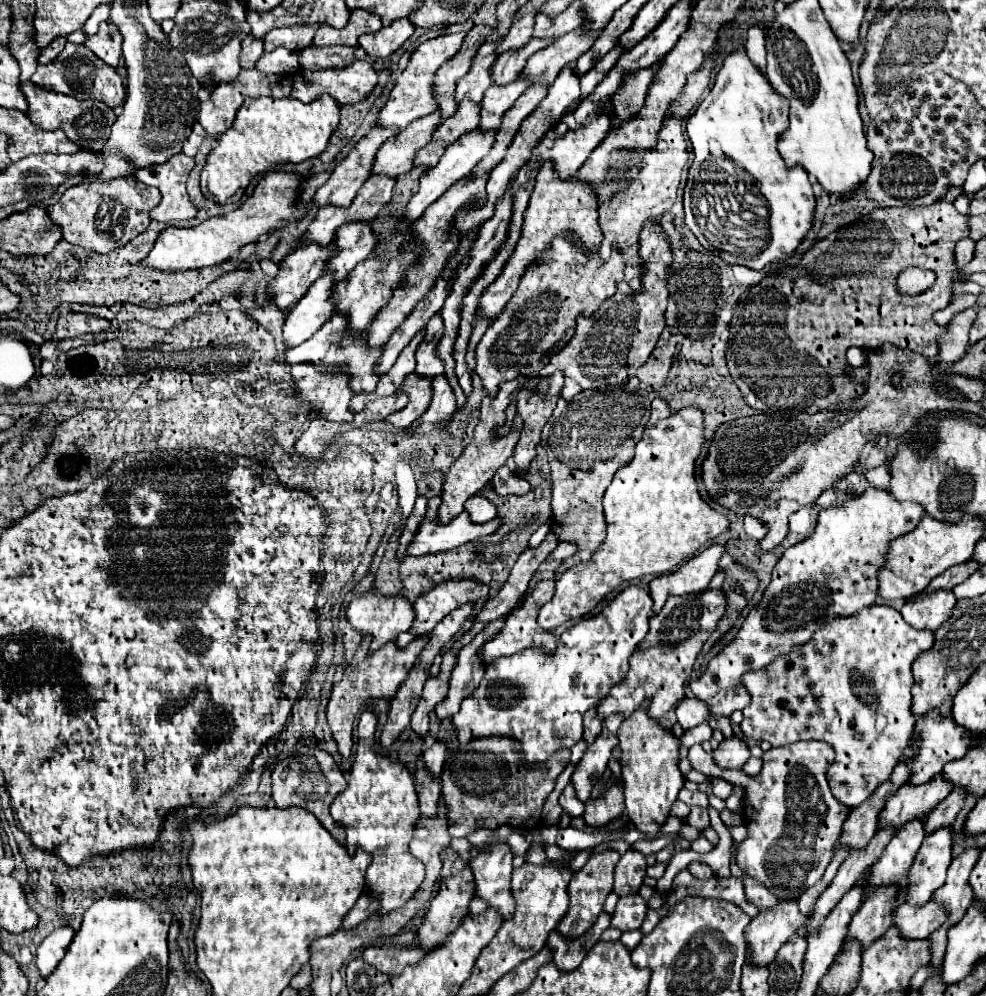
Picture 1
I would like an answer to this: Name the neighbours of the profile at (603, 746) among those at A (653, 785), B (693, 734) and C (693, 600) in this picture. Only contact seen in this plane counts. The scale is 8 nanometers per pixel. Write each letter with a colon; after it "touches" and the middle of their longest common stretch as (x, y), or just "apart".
A: touches (618, 731)
B: apart
C: touches (615, 713)

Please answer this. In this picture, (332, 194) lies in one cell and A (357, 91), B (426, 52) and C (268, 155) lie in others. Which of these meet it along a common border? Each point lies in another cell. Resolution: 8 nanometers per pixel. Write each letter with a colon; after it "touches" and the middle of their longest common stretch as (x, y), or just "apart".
A: apart
B: touches (388, 127)
C: apart

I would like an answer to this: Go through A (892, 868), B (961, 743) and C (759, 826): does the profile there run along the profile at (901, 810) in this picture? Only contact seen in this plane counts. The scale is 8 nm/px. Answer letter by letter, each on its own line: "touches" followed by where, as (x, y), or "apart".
A: touches (909, 821)
B: touches (925, 782)
C: apart

